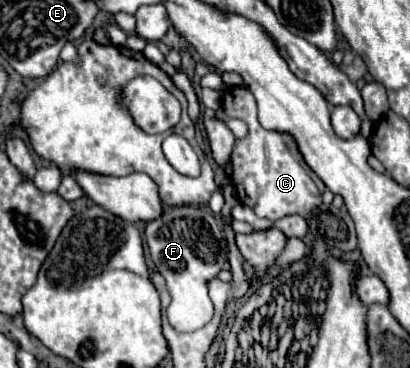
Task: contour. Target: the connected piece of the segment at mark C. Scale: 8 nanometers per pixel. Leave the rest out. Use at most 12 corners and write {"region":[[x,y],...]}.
{"region":[[228,88],[222,108],[248,124],[230,178],[260,218],[308,216],[320,190],[294,138],[260,126],[256,100]]}

